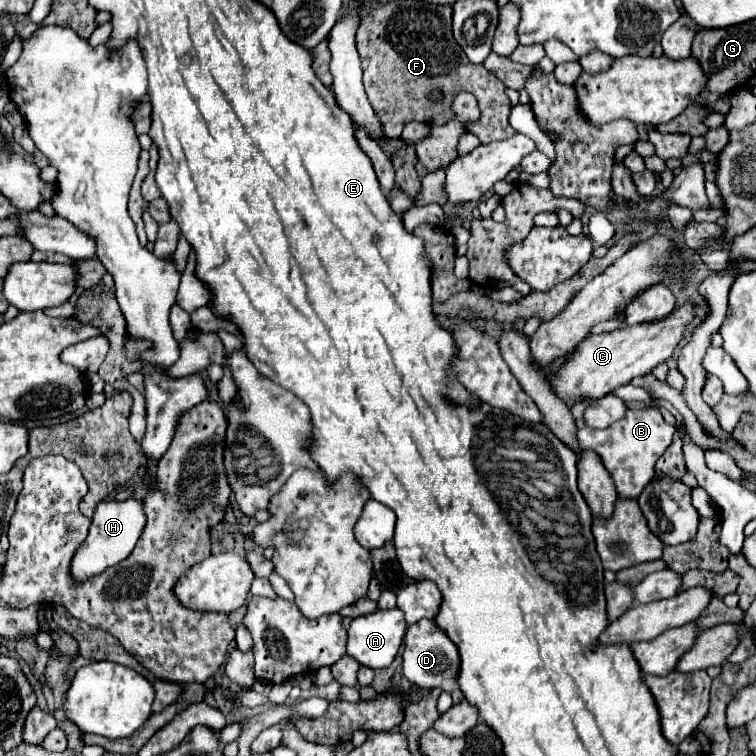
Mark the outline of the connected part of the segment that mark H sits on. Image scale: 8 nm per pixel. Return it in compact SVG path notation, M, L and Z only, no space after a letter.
M127 498L123 502L119 500L103 500L101 504L97 504L93 520L91 520L91 528L89 528L89 536L85 538L85 542L81 544L81 548L75 552L73 556L73 564L71 564L71 574L75 580L87 580L89 576L95 576L97 572L103 572L109 566L119 564L121 560L125 560L131 550L135 548L143 528L145 528L145 512L141 508L141 500L135 498Z

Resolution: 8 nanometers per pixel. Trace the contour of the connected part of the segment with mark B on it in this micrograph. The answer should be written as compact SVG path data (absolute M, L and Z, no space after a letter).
M647 406L641 410L627 410L625 418L611 424L603 430L593 428L581 428L577 432L577 442L581 448L595 450L609 474L615 480L619 496L637 498L641 490L655 478L655 462L661 458L661 454L667 450L675 436L675 430L671 424L667 424L655 406Z

